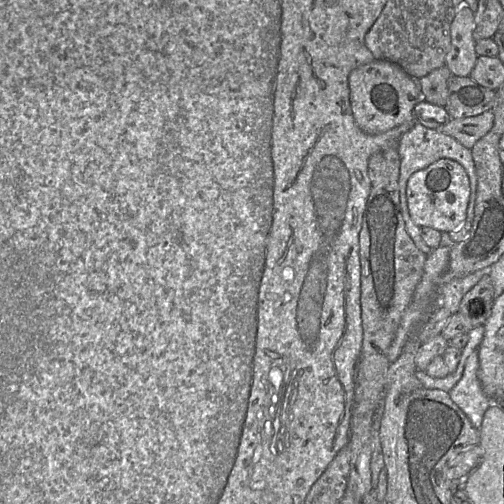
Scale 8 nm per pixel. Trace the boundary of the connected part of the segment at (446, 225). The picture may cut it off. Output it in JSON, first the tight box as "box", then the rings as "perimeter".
{"box":[407,159,470,234],"perimeter":[[[441,159],[414,173],[407,186],[407,204],[412,221],[420,228],[431,228],[441,234],[459,230],[467,218],[470,182],[464,168],[457,162]]]}

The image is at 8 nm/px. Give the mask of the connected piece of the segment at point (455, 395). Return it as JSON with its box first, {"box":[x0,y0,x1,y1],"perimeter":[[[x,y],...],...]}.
{"box":[448,351,492,429],"perimeter":[[[474,351],[467,359],[464,372],[457,384],[448,392],[452,402],[479,429],[484,413],[492,406],[492,400],[483,392],[477,377],[479,358]]]}

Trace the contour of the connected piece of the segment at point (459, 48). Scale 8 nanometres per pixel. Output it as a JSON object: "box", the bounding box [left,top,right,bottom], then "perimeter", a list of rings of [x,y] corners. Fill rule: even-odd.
{"box":[445,4,478,77],"perimeter":[[[463,4],[450,26],[450,49],[445,60],[445,65],[453,76],[469,77],[475,66],[478,55],[475,51],[474,30],[474,12]]]}

